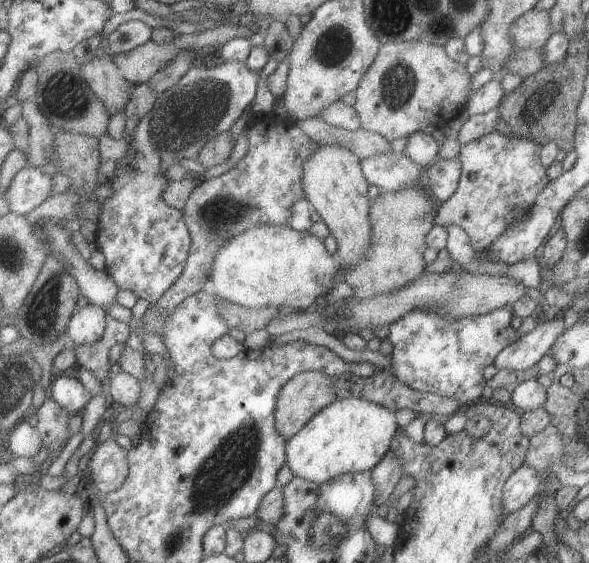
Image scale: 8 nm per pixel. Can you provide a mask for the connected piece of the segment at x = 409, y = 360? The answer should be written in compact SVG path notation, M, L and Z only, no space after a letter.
M512 304L504 305L502 307L498 307L498 309L494 309L490 311L490 313L481 315L481 316L472 316L470 318L462 318L460 320L447 320L441 314L437 314L434 312L430 312L429 310L416 310L406 314L400 321L394 322L391 326L391 334L389 335L389 341L393 347L391 354L392 365L390 369L382 369L388 370L392 372L400 381L403 381L406 385L409 385L412 389L416 391L425 393L425 394L438 394L447 398L455 399L459 405L466 405L468 407L468 403L476 403L476 399L480 397L480 393L482 393L482 389L484 389L484 379L482 379L482 369L486 367L486 365L490 365L493 363L496 355L501 349L504 349L507 345L510 345L512 342L515 342L518 337L518 331L512 328L510 324L510 317L512 317Z

